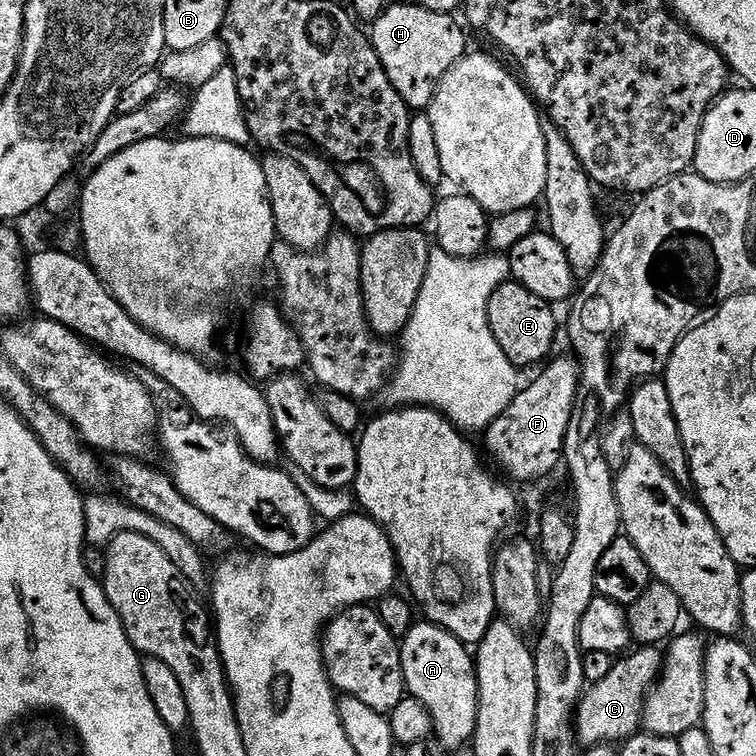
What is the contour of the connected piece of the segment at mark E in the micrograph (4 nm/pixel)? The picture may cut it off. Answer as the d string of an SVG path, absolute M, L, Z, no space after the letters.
M509 282L494 290L488 303L490 326L494 330L494 338L498 338L498 346L502 346L502 354L510 358L517 370L525 370L531 364L543 365L553 355L556 316L552 312L555 312L553 305L538 298L538 294L530 294L530 290L526 290L521 284Z

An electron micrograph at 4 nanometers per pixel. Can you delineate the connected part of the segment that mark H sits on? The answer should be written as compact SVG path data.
M389 3L371 25L372 49L376 51L376 57L382 62L392 85L405 98L411 97L411 92L427 97L433 91L434 82L439 81L456 63L458 54L465 51L464 32L452 21L451 15L431 12L416 4Z

